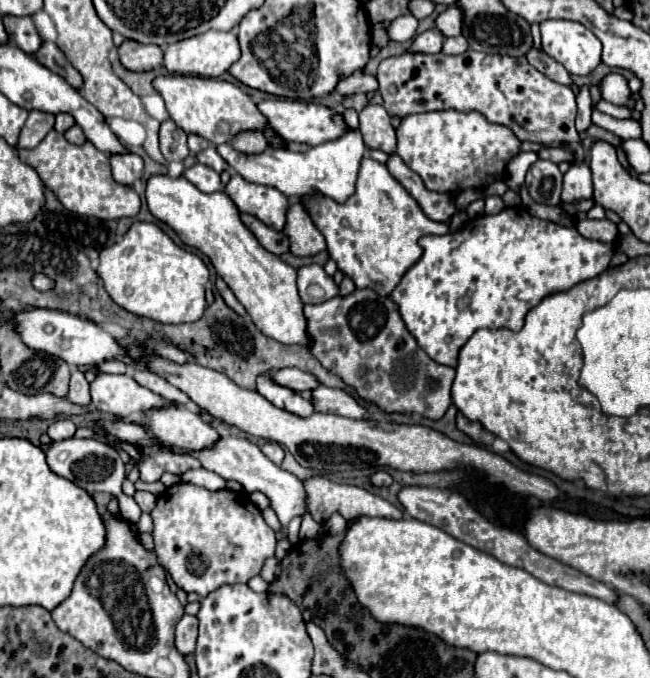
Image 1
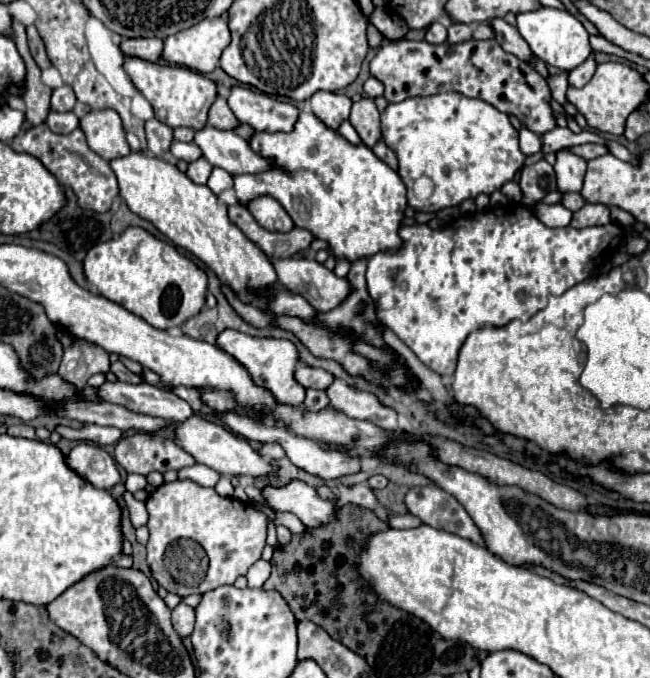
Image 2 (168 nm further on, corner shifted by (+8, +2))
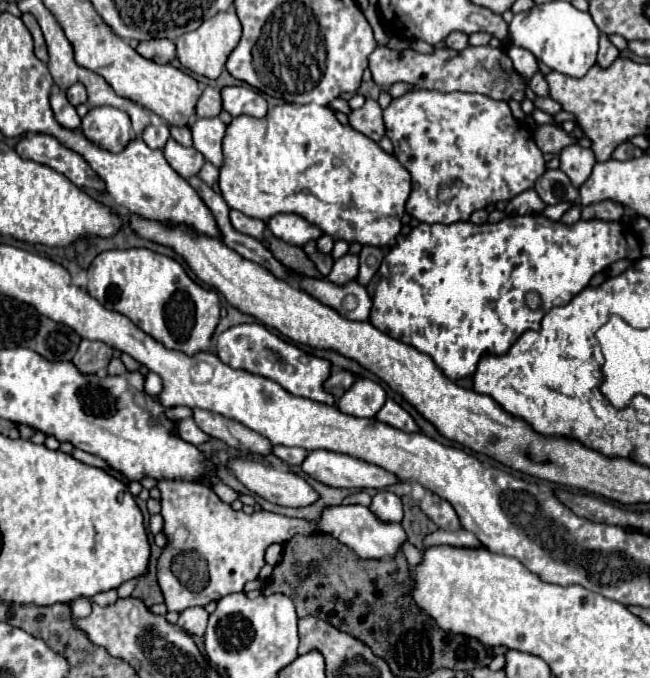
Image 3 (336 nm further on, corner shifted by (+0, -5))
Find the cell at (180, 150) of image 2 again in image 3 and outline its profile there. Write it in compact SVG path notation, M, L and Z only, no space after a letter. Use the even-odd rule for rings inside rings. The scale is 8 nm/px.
M169 139L169 141L165 143L163 153L165 153L167 163L169 163L183 179L189 179L189 177L197 175L199 169L203 167L203 163L205 163L203 155L201 155L195 147L183 147L183 145L179 145L175 139Z

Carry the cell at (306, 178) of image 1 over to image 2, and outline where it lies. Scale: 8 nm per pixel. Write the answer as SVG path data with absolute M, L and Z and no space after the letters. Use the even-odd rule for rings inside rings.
M205 126L201 132L195 132L195 144L203 150L203 156L211 166L219 166L233 176L279 168L273 158L257 154L247 140L235 132L221 132L213 126Z

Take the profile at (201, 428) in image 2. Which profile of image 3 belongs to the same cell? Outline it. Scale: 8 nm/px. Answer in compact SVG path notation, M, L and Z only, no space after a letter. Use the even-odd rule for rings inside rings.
M229 459L227 467L249 491L275 505L307 507L319 499L319 493L301 475L273 469L259 459Z

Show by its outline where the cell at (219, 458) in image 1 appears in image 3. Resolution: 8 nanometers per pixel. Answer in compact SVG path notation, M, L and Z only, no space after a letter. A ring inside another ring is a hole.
M339 505L339 507L329 507L323 511L319 519L319 529L323 533L333 535L347 547L351 547L361 559L391 559L397 555L399 549L407 543L407 533L403 531L401 525L397 523L381 523L373 517L373 513L363 507L363 505Z

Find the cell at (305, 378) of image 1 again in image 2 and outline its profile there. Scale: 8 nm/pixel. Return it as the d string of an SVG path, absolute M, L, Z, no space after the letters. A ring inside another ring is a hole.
M297 366L297 368L295 368L295 380L297 380L303 388L317 388L317 390L325 390L325 388L333 382L333 376L331 376L329 372L325 372L323 368Z

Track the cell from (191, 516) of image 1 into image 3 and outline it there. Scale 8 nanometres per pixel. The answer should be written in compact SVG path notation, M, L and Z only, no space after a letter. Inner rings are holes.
M157 483L159 491L161 491L161 515L165 519L165 535L169 537L169 545L165 547L165 553L159 557L159 565L157 565L157 579L165 597L165 605L167 611L175 611L181 613L187 607L193 605L201 605L205 607L211 601L219 601L221 597L229 595L229 593L239 593L243 591L243 585L247 581L257 579L261 567L265 565L265 549L273 543L287 543L293 535L297 533L305 533L305 535L313 535L317 533L317 523L315 521L307 521L307 519L291 519L291 517L283 517L283 515L275 515L269 511L259 511L253 515L247 515L243 511L233 511L231 505L223 503L213 491L209 491L209 487L197 487L197 483ZM187 551L197 551L201 553L207 561L209 561L209 583L205 585L205 589L201 591L191 591L187 589L171 571L171 561L175 555L179 553L187 553Z

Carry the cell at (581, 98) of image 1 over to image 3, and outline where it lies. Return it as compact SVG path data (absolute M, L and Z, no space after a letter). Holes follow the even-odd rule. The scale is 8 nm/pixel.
M603 33L599 39L599 55L597 55L597 63L601 67L609 67L615 59L619 57L619 49L609 41L609 37Z

